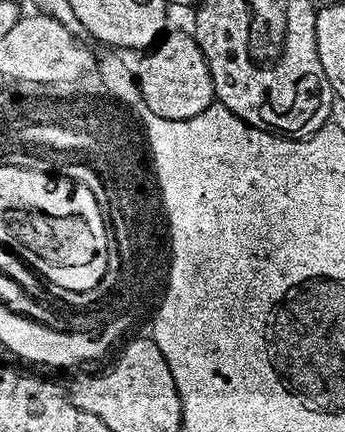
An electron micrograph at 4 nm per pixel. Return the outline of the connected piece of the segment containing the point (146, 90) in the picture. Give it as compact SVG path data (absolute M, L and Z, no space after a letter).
M190 32L170 33L144 56L148 57L143 62L138 62L139 93L147 104L146 112L174 121L193 119L193 115L201 115L201 111L213 104L213 79L209 75L205 55L194 36Z

